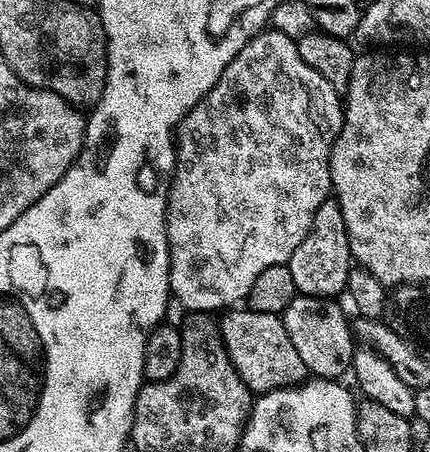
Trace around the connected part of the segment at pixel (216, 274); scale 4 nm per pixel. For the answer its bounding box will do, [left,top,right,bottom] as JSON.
[168,30,344,314]

